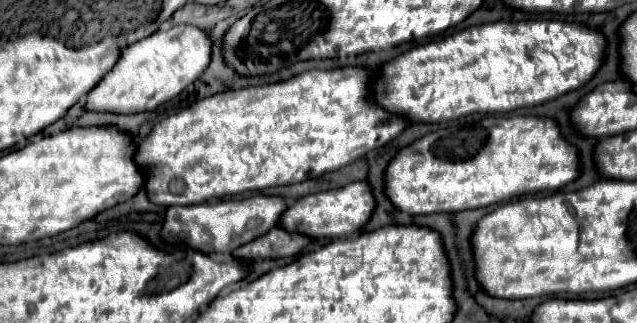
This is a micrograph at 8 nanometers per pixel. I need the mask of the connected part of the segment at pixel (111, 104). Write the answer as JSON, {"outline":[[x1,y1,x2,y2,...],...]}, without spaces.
{"outline":[[194,25,164,27,150,37,128,45,120,51,120,57,112,71,86,95,84,109,96,113,142,113,154,111,162,103,180,95,190,83,194,83,210,63,210,39,204,29]]}

